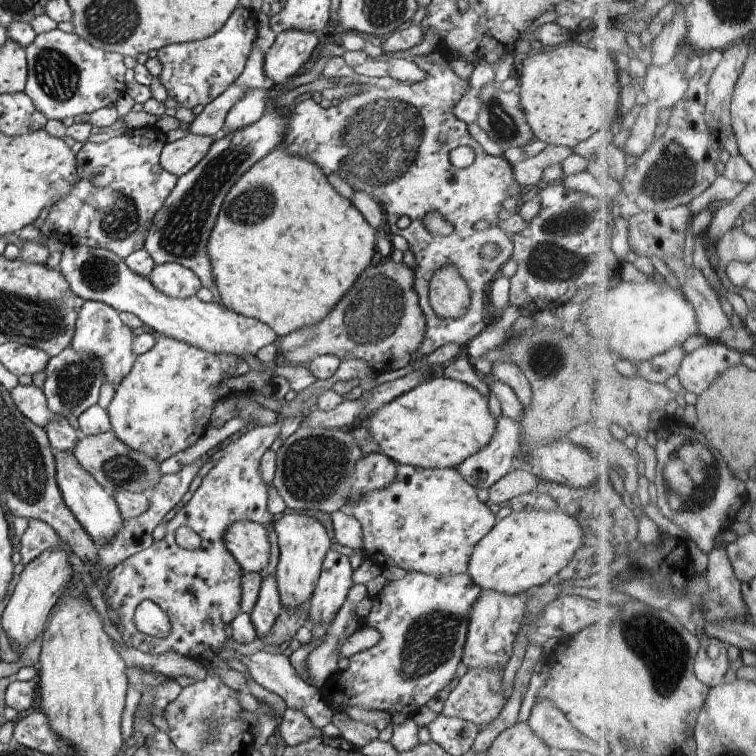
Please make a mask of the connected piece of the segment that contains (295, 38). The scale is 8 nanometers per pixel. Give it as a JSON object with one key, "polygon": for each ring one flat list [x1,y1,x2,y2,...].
{"polygon":[[291,29,278,34,264,60,265,74,273,84,271,89,281,90,285,87,298,70,307,65,318,42,318,34,311,31]]}

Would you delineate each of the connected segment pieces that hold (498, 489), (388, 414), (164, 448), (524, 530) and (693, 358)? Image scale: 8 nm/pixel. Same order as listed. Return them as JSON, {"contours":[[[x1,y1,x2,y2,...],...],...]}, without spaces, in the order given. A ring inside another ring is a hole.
{"contours":[[[516,466,488,489,490,499,487,504,504,506,511,499,537,489,539,481,526,468]],[[439,372,386,406,378,408,374,414,370,412,362,425,370,430,370,435,380,446,380,453,388,456,397,465,424,469,457,468,493,438,497,420,490,414,488,403,488,399,472,386,448,379]],[[166,336,158,338,154,348,140,354,128,376,116,386,112,402,107,408,111,430,123,444,161,464,174,454,193,446,206,432,210,426,214,405,220,400,216,388,224,384,224,380,237,376,233,368,236,368,238,363,240,358,235,355,212,354,174,338]],[[559,507,554,511,512,511,476,544,467,574,481,591,520,595,556,577,583,545,579,523]],[[716,341,689,354,680,368,679,379,688,392,700,396,728,370,742,365,745,353]]]}

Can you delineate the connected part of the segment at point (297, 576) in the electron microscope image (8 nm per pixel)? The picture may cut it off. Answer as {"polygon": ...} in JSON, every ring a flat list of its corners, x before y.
{"polygon":[[284,514,280,520,274,523,280,549,276,581,281,607,290,611,304,609,308,614,314,590,321,576,321,567,324,558,331,550,332,542,324,526,310,516]]}

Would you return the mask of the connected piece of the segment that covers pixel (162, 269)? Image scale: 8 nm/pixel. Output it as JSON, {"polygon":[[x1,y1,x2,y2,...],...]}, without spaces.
{"polygon":[[179,263,157,265,148,278,159,292,180,299,196,295,202,287,196,274]]}

